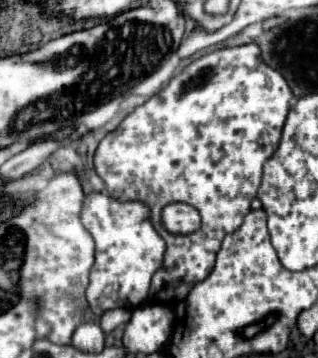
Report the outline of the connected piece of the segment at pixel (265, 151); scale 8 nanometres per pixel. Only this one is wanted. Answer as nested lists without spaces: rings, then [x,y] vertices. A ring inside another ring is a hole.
[[[256,44],[220,48],[182,68],[162,92],[138,106],[116,130],[102,138],[94,152],[96,174],[116,200],[140,200],[148,204],[152,226],[166,242],[164,266],[154,276],[148,302],[176,306],[196,282],[208,276],[222,238],[240,228],[244,216],[250,212],[250,202],[256,198],[262,180],[262,166],[278,148],[290,100],[288,82],[260,60],[260,48]],[[170,202],[188,202],[194,206],[202,216],[200,230],[188,236],[174,236],[162,230],[160,212]]]

